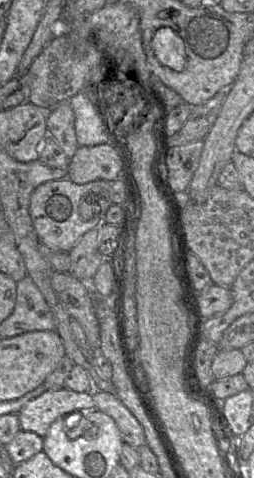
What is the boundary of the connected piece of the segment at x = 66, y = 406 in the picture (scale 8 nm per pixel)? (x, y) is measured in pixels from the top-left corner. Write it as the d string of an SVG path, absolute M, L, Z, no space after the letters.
M66 388L45 391L28 402L18 413L21 430L45 437L50 425L59 417L95 408L90 392Z

